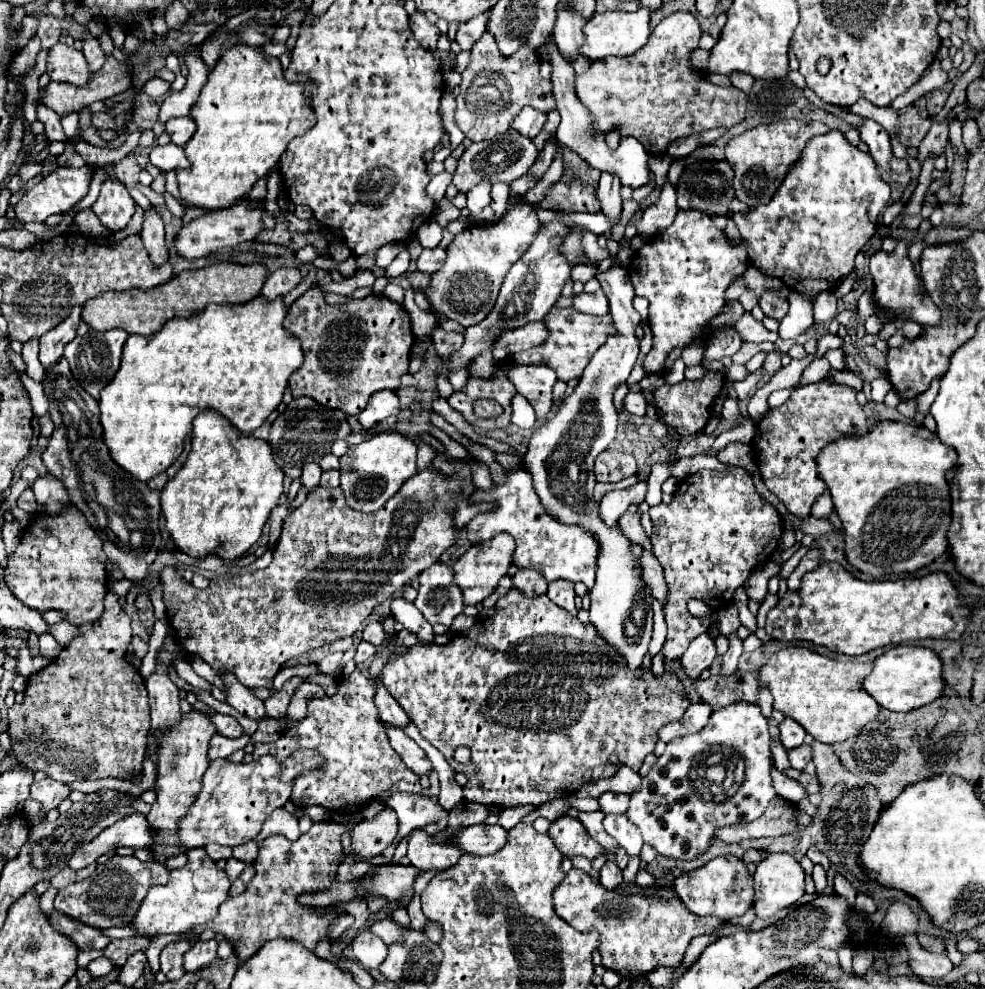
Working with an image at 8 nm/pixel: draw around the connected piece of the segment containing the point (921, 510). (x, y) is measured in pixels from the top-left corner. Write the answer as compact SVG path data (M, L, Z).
M882 420L866 436L842 436L830 442L816 462L846 532L846 558L860 572L872 578L912 572L930 564L948 548L946 534L952 522L952 498L946 472L954 468L958 454L948 444L942 444L934 432L910 422Z

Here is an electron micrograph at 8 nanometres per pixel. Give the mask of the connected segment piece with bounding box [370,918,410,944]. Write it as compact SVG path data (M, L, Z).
M384 918L384 920L380 920L380 922L374 922L374 924L370 926L370 930L372 930L376 936L380 936L386 944L396 944L396 942L402 938L404 930L410 930L410 926L402 926L402 924L398 924L398 922L390 920L390 918Z

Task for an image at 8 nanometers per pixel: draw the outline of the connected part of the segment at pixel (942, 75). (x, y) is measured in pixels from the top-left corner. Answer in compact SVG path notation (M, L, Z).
M936 58L936 60L932 62L932 66L926 70L926 74L922 76L922 80L920 80L914 88L910 88L910 92L906 92L906 96L896 98L888 108L892 108L892 110L902 110L902 108L906 108L908 104L916 102L918 98L926 96L928 92L942 87L946 82L948 82L948 74L942 70L940 60Z

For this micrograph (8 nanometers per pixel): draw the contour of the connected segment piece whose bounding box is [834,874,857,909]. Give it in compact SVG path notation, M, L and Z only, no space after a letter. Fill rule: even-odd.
M836 875L834 879L834 890L837 894L840 894L846 898L850 908L853 909L855 907L857 892L843 875Z

